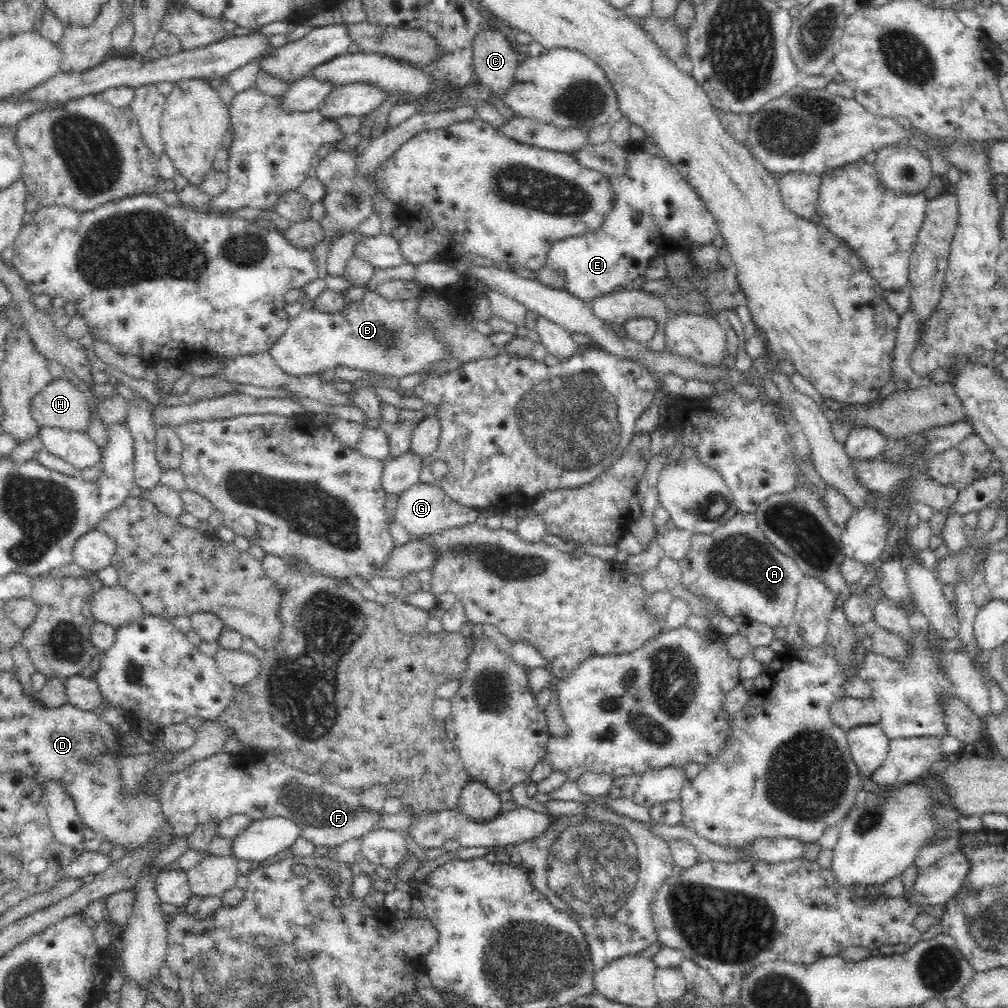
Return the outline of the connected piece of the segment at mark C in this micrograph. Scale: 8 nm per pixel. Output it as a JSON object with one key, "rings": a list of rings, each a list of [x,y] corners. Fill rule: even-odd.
{"rings":[[[487,26],[480,30],[472,48],[476,80],[496,96],[506,96],[519,65],[512,43],[502,33]]]}

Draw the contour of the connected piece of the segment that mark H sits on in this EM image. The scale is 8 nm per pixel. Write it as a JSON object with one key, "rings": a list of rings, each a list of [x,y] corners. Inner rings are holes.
{"rings":[[[63,378],[50,381],[44,386],[32,398],[29,411],[39,428],[85,432],[92,410],[86,394]]]}

